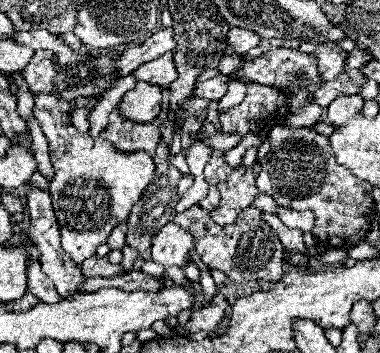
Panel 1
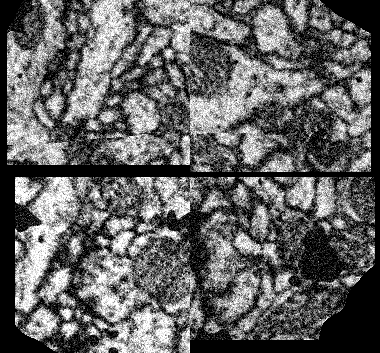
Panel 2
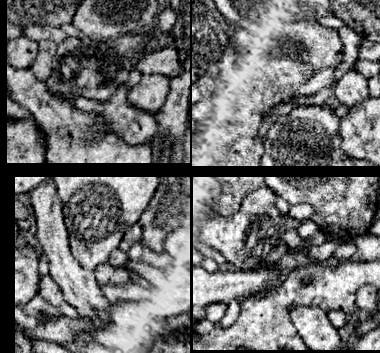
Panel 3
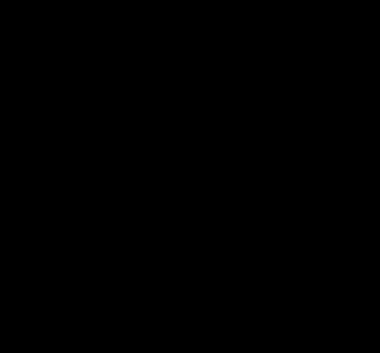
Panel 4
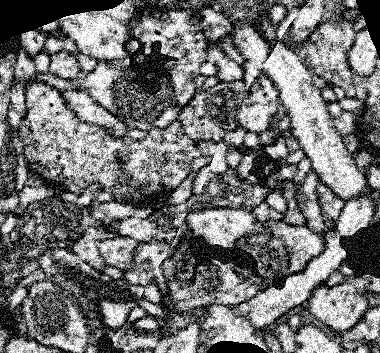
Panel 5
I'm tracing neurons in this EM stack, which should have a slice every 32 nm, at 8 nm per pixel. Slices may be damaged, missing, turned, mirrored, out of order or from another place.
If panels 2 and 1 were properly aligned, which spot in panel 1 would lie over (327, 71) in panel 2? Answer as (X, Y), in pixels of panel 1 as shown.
(20, 97)

